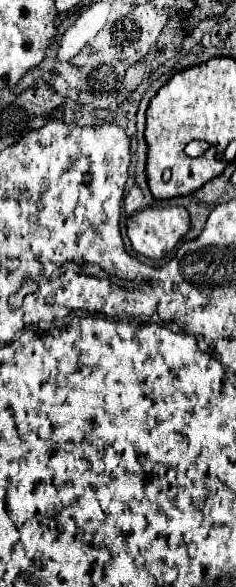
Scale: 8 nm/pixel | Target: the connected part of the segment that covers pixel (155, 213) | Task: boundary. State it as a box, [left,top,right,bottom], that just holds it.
[127,206,189,258]

